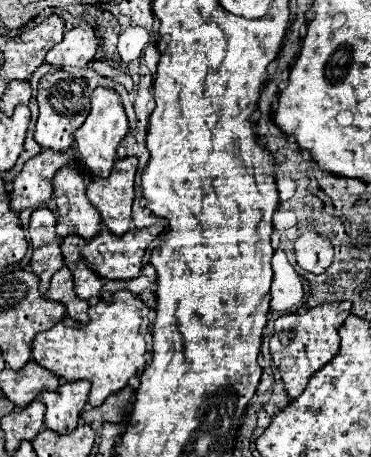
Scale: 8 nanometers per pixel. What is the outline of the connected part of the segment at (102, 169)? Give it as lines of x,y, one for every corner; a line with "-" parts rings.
96,88
92,94
92,108
86,122
74,132
74,142
78,146
78,158
100,178
110,176
112,164
116,160
116,148
128,134
128,116
124,112
120,94
110,88

